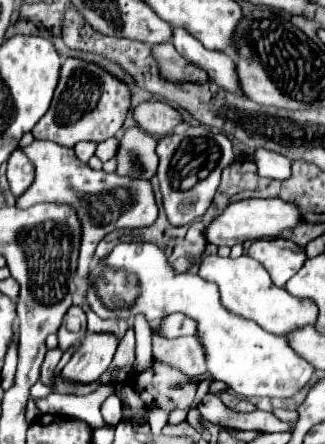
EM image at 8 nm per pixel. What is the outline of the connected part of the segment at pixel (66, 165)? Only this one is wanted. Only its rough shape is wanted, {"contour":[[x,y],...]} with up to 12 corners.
{"contour":[[34,141],[16,207],[68,205],[82,225],[78,275],[116,229],[158,217],[150,181],[92,171],[74,149]]}

